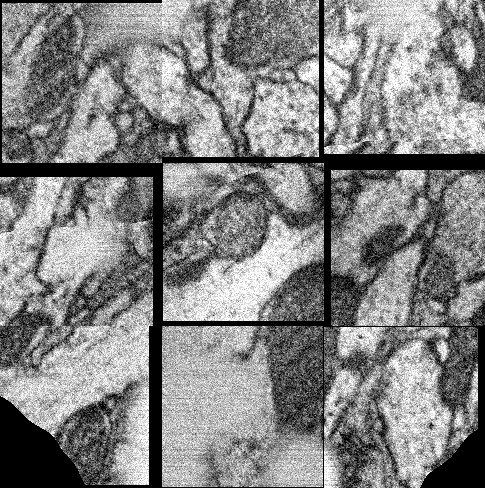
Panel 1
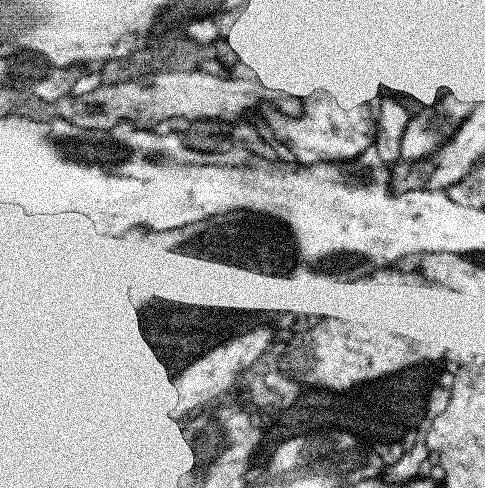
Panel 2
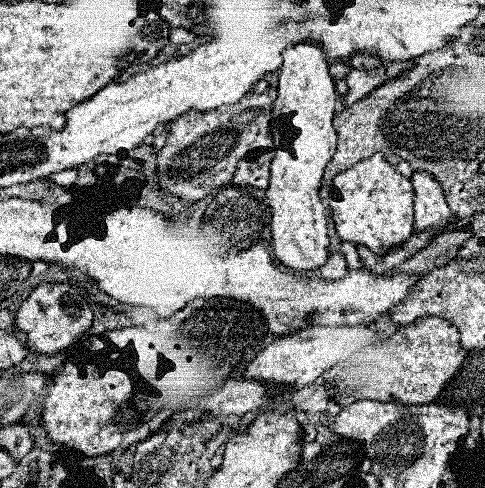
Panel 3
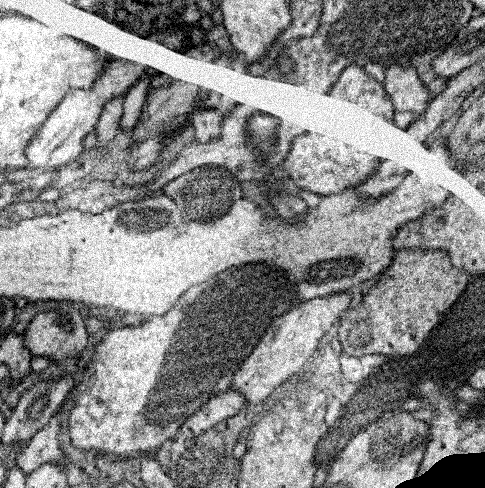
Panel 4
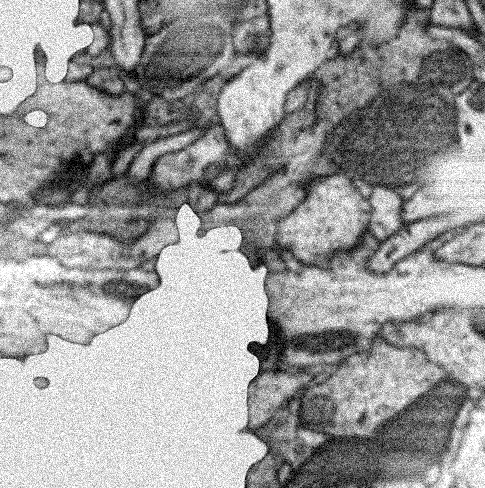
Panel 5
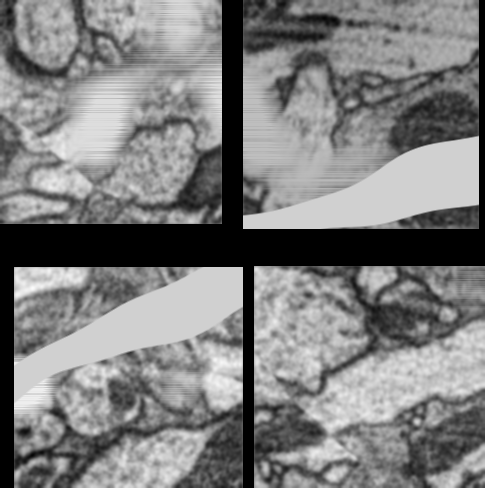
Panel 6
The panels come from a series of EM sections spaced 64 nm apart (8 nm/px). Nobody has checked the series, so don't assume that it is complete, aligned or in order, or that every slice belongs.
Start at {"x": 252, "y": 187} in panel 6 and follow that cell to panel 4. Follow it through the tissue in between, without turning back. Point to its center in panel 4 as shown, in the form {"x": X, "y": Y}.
{"x": 206, "y": 121}

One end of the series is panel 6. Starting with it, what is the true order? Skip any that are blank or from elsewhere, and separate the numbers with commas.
6, 3, 1, 4, 5, 2

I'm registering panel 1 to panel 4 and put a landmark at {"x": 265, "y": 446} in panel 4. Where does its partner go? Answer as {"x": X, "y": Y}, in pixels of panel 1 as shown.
{"x": 398, "y": 409}

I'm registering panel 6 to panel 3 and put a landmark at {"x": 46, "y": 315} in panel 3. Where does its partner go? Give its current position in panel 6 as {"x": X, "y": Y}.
{"x": 92, "y": 393}

